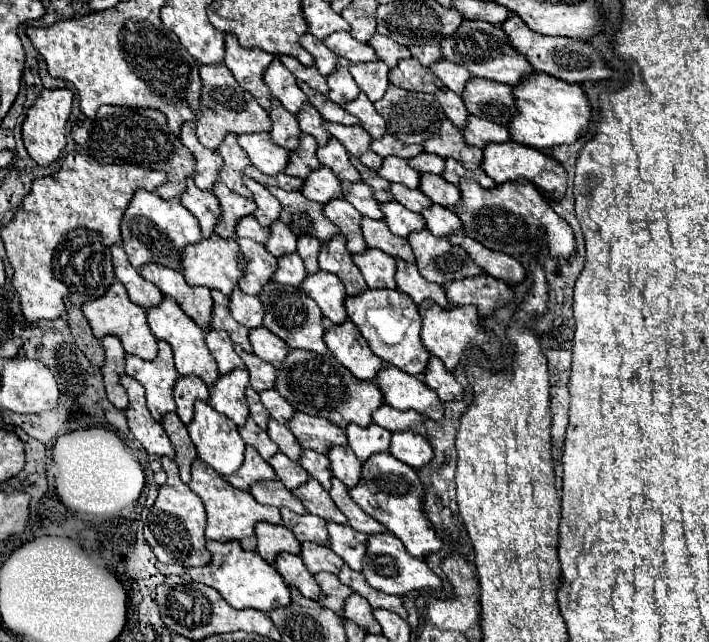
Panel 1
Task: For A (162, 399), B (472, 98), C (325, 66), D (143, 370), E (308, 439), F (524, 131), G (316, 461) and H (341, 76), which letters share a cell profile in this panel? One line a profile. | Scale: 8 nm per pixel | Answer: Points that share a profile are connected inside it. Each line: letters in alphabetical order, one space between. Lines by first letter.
A D
B
C
E
F
G
H

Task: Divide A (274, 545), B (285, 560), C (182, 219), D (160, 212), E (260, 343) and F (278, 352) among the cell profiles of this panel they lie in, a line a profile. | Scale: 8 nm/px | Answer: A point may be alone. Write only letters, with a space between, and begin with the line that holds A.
A
B
C D
E F

